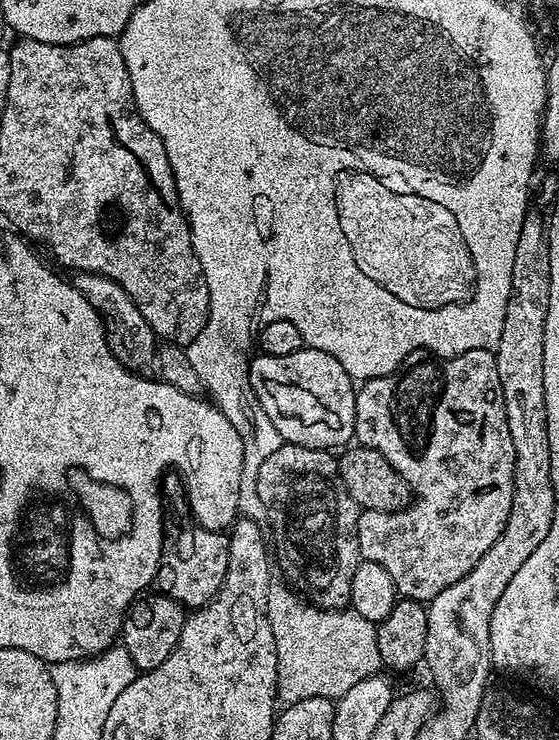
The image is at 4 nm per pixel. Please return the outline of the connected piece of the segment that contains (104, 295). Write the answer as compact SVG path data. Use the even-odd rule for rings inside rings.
M76 272L70 282L76 287L78 294L82 294L82 298L86 298L90 306L94 306L114 358L118 358L118 362L128 371L151 377L156 366L158 337L156 331L150 326L150 322L142 318L142 310L134 306L130 294L126 294L126 290L118 286L118 282L93 272Z

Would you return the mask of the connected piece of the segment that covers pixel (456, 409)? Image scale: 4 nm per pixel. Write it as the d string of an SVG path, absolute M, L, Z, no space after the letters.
M466 350L466 354L437 358L431 354L413 354L404 359L403 366L395 372L379 376L373 380L363 381L356 389L356 431L355 439L365 448L378 450L398 474L407 482L414 499L407 508L400 508L396 512L379 512L378 510L361 511L358 518L358 546L361 557L370 562L378 562L390 574L396 583L396 591L405 600L427 602L433 600L446 586L454 586L498 542L502 530L506 526L506 518L510 518L510 502L514 498L514 438L510 438L510 426L506 422L506 402L502 398L502 381L498 378L496 354L492 350Z

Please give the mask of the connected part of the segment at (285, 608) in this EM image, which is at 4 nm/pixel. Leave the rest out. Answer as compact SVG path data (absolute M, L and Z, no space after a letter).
M273 582L268 591L268 617L280 667L276 695L281 705L315 696L339 698L350 690L350 686L381 671L376 624L362 618L362 614L309 606L301 593L287 583Z

